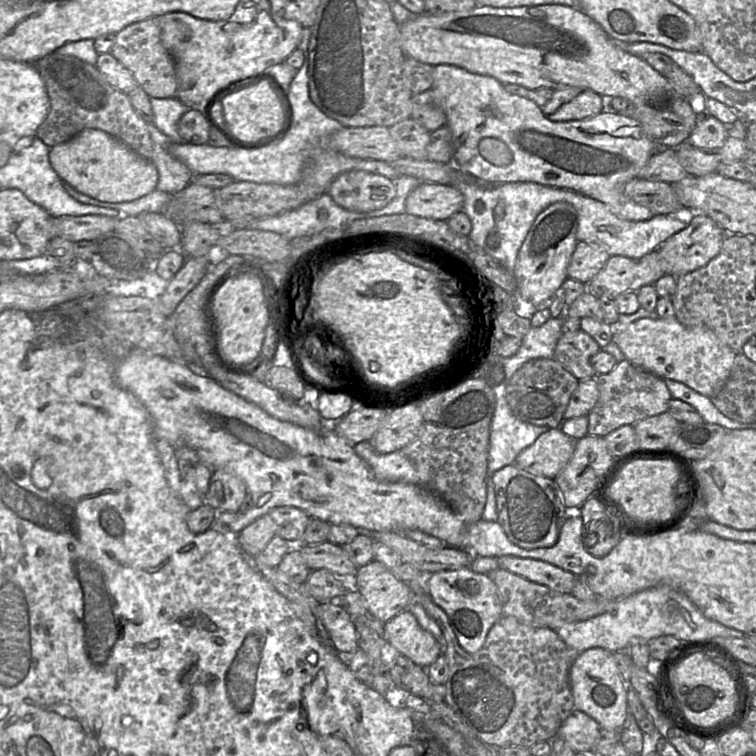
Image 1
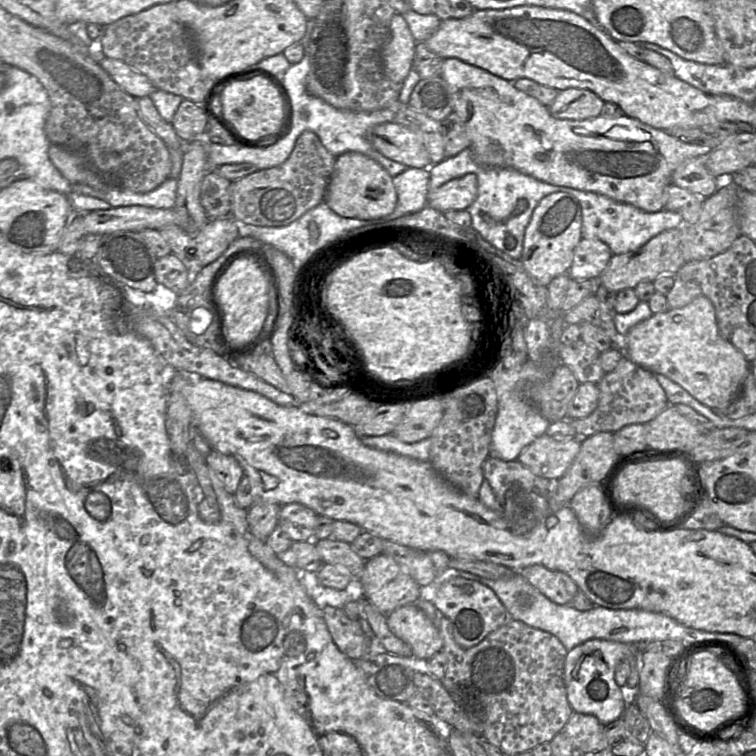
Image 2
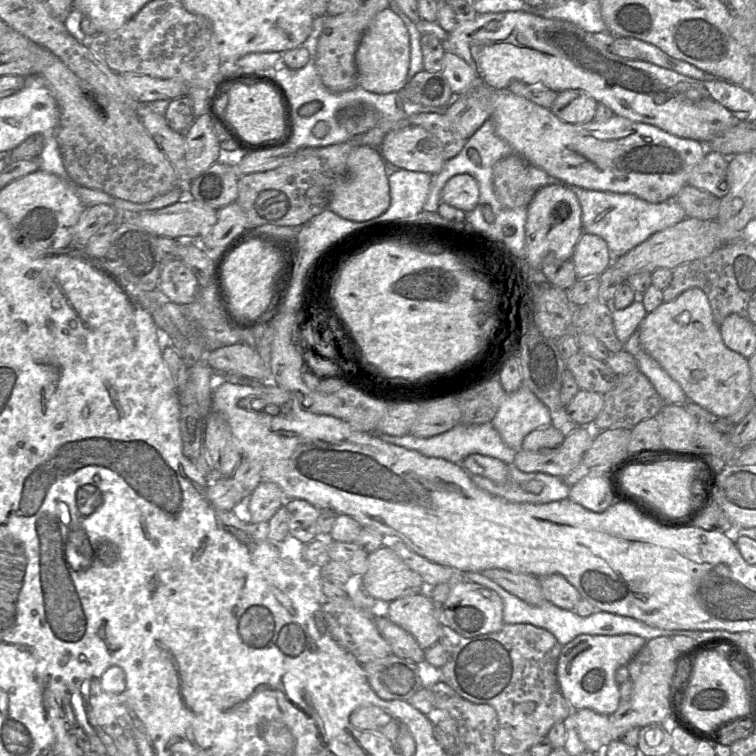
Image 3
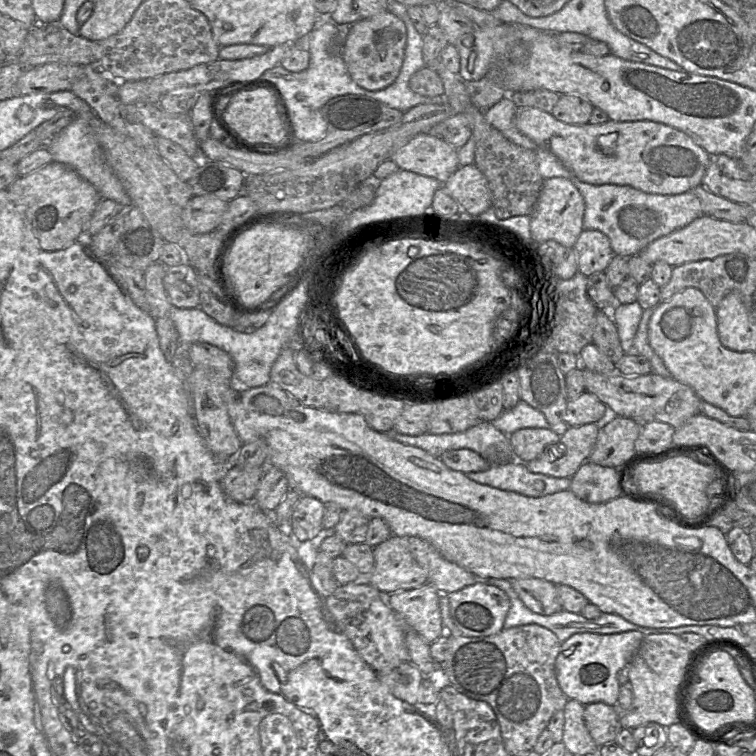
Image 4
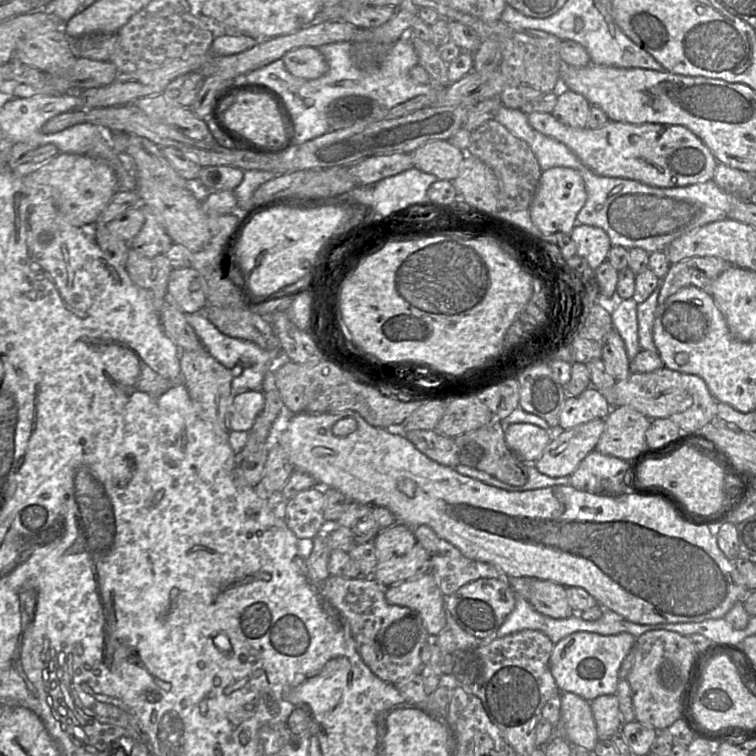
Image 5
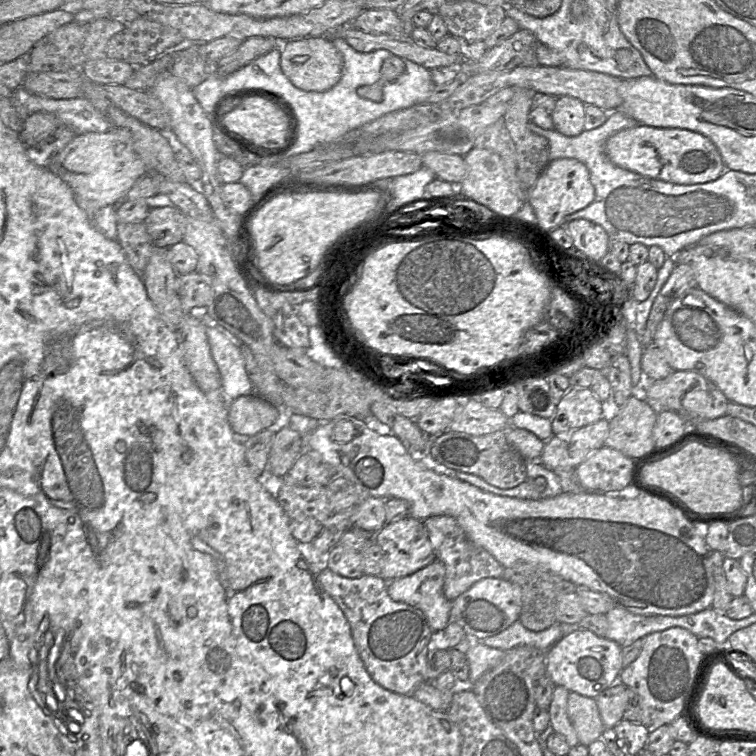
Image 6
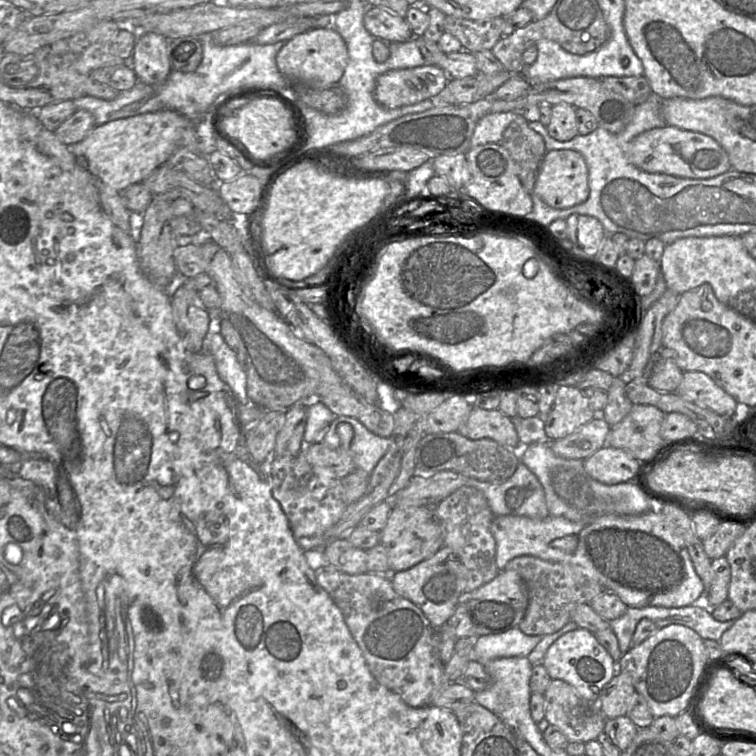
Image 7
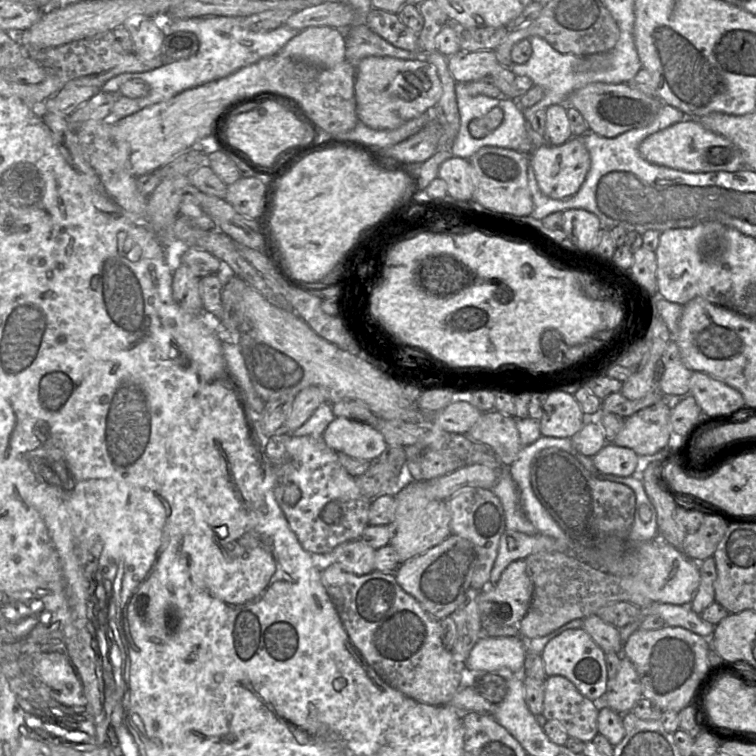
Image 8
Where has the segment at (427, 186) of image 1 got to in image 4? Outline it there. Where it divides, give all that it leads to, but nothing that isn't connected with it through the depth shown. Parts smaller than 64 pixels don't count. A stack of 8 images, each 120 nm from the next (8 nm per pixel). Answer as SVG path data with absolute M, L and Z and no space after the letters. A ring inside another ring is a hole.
M475 164L459 166L442 187L459 204L461 210L472 216L479 216L491 207L491 194L487 180Z

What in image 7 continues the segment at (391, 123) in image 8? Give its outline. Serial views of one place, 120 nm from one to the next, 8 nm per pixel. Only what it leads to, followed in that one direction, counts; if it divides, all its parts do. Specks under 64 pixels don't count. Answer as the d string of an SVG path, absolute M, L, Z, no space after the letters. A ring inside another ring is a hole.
M428 63L390 70L377 78L374 98L379 105L389 109L416 104L436 98L449 79L442 68Z

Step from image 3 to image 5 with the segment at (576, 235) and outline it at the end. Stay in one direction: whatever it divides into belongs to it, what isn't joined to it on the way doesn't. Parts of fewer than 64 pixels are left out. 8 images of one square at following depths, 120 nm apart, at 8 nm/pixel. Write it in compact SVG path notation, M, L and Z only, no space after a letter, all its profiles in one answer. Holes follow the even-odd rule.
M554 167L542 171L529 213L533 223L543 233L570 234L577 224L576 217L585 205L587 193L581 174L572 168Z

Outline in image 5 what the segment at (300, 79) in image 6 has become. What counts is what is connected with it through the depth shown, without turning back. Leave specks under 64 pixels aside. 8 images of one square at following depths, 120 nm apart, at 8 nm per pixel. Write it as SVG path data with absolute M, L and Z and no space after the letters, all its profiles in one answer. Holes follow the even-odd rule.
M300 47L283 56L286 69L295 77L313 80L325 75L329 65L323 54L315 47Z

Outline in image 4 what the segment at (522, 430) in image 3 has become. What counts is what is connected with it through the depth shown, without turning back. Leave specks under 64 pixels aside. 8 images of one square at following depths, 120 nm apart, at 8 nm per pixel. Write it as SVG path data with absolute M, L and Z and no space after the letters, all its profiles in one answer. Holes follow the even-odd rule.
M523 400L511 409L503 410L492 422L500 431L510 435L520 428L549 428L544 414Z

